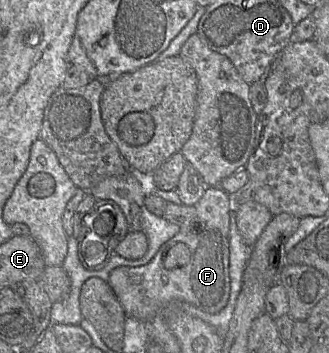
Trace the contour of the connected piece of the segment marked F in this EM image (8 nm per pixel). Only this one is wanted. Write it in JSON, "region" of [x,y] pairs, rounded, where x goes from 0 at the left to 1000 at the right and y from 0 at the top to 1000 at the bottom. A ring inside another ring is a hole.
{"region":[[[669,527],[629,530],[590,584],[590,606],[544,640],[538,663],[486,697],[453,745],[422,756],[365,754],[337,768],[325,799],[386,895],[450,909],[520,853],[568,856],[641,890],[663,887],[687,867],[699,836],[696,612],[699,595],[711,589],[711,581],[702,578],[702,552]],[[538,688],[559,688],[571,697],[574,739],[553,756],[505,762],[495,751],[498,722]]]}

